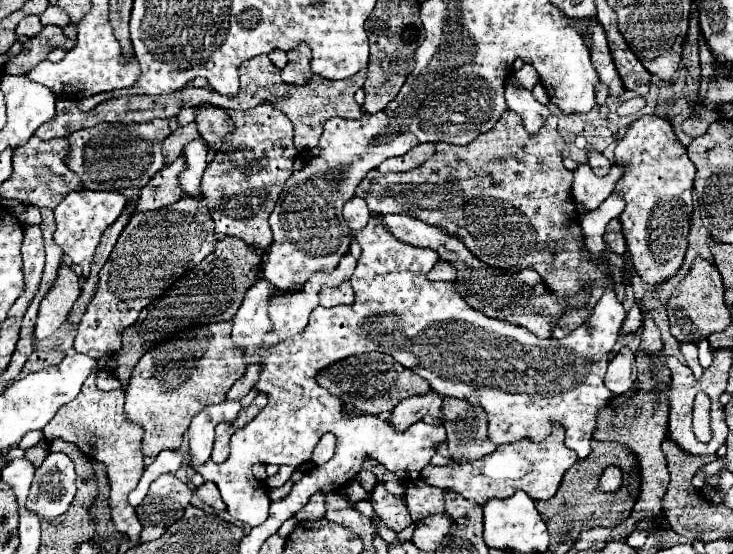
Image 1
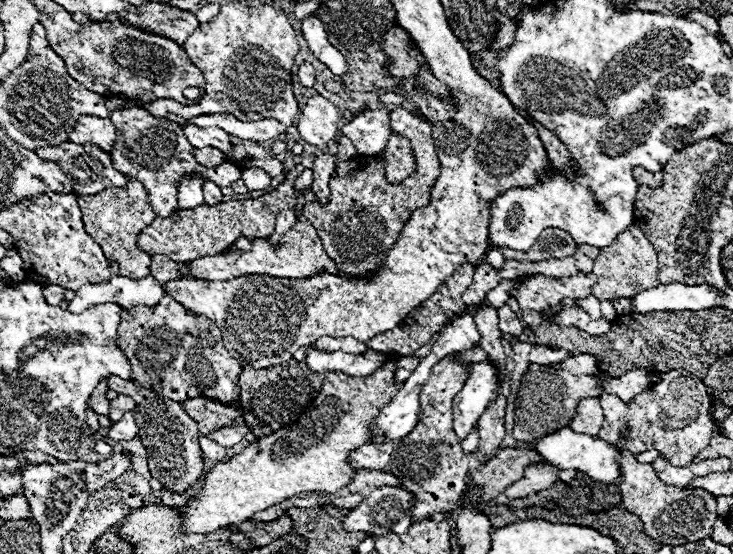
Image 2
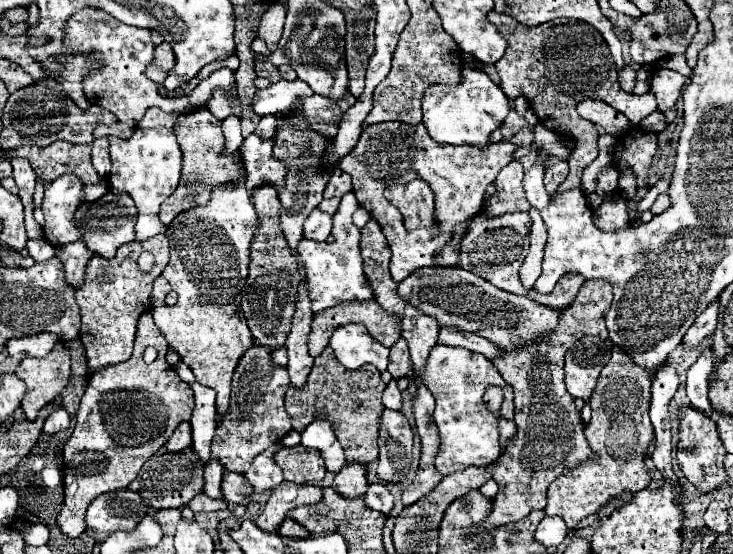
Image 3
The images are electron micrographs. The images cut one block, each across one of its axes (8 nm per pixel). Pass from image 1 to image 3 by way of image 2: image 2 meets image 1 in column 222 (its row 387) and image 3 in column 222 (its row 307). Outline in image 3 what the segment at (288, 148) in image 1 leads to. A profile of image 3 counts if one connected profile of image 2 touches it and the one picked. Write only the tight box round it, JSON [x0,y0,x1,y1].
[158,106,246,226]

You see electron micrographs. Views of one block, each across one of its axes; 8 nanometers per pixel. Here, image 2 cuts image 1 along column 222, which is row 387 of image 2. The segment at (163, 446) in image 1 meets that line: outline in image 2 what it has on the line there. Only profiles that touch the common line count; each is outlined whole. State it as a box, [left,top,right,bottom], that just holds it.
[180,354,402,534]

